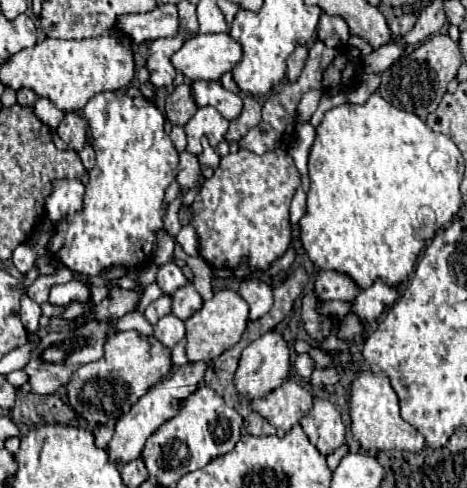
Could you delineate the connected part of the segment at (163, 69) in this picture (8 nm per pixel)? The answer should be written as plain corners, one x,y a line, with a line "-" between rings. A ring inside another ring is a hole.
180,29
180,33
176,37
166,37
166,39
156,39
150,43
148,49
148,61
146,61
146,69
150,73
150,83
154,87
170,87
174,77
176,77
176,69
170,63
170,57
182,47
184,39
186,39
186,31

